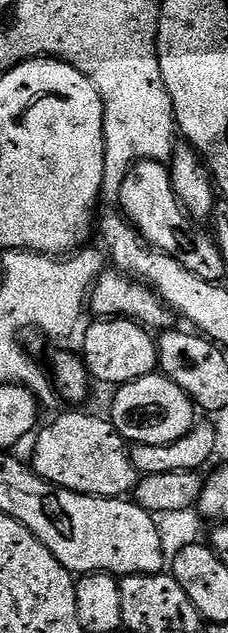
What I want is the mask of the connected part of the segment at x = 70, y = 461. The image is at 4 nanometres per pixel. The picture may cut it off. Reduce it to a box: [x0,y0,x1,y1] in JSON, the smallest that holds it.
[30,410,141,498]

